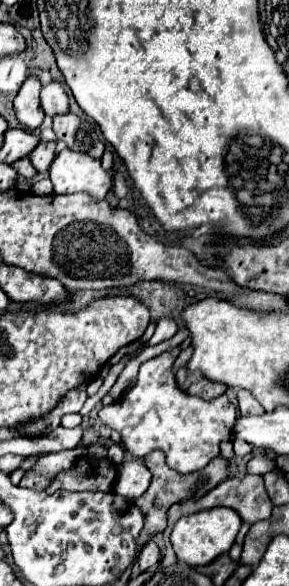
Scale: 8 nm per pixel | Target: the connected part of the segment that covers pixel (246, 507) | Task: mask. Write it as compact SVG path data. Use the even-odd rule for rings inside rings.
M245 475L243 479L233 477L233 479L221 481L221 485L217 485L217 489L211 489L205 497L201 497L197 501L181 501L181 505L173 505L173 509L169 509L169 525L163 531L163 539L165 539L165 545L167 545L167 551L165 551L165 557L163 557L163 565L171 565L171 563L175 565L177 563L175 551L173 551L171 541L169 541L169 533L171 533L173 525L175 525L175 521L179 521L185 515L197 513L201 509L211 509L211 507L231 507L231 509L235 509L241 515L241 519L245 523L257 523L257 521L263 521L263 519L271 517L273 501L269 499L269 495L265 491L265 485L263 485L263 479L259 475Z

